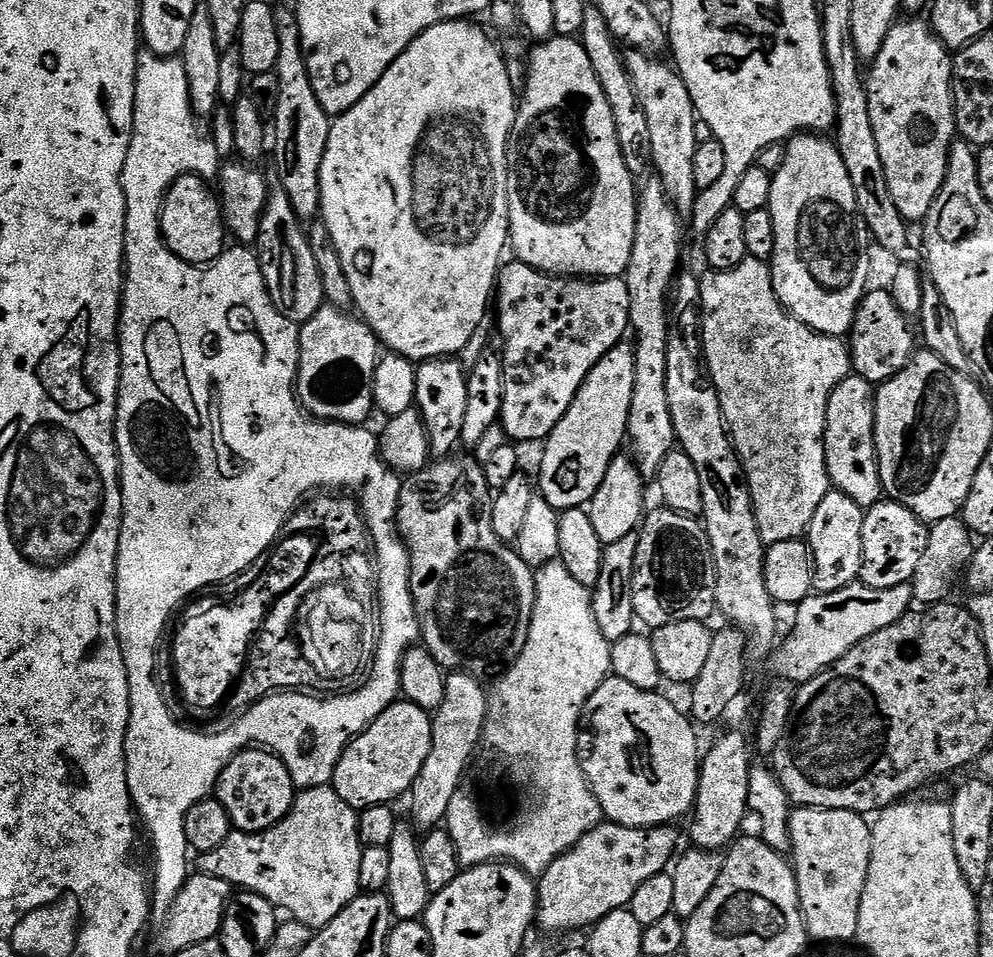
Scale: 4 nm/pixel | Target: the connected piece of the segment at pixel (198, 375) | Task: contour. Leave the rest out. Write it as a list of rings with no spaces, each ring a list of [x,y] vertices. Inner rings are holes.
[[[141,51],[138,58],[138,70],[136,71],[136,94],[134,98],[134,134],[130,142],[130,150],[126,154],[126,166],[122,170],[122,190],[126,194],[126,242],[124,243],[124,295],[120,301],[120,393],[118,394],[118,406],[116,407],[116,452],[120,455],[120,489],[122,490],[122,506],[124,517],[122,518],[122,534],[118,546],[118,562],[116,563],[116,637],[120,639],[120,649],[126,662],[126,674],[130,686],[130,722],[126,730],[126,776],[128,778],[128,789],[132,794],[132,802],[138,813],[139,819],[148,827],[152,835],[152,848],[156,851],[156,880],[154,876],[154,892],[157,897],[165,896],[171,898],[178,895],[182,886],[188,880],[190,869],[188,869],[188,856],[190,849],[186,842],[186,814],[190,814],[192,806],[198,806],[198,802],[209,799],[215,793],[216,784],[220,780],[222,770],[234,759],[239,752],[252,745],[259,745],[265,750],[271,750],[279,756],[281,762],[286,765],[292,775],[297,789],[305,788],[327,788],[334,778],[334,770],[342,758],[344,751],[348,749],[348,743],[360,732],[365,732],[369,726],[378,719],[386,709],[397,703],[401,695],[400,688],[400,663],[409,648],[413,647],[421,639],[420,620],[416,616],[414,606],[414,594],[410,584],[412,574],[412,563],[404,539],[396,530],[396,511],[400,501],[400,488],[402,485],[401,473],[394,471],[384,462],[380,455],[380,442],[377,433],[371,432],[368,426],[357,426],[354,424],[335,424],[332,420],[318,420],[308,415],[304,407],[300,405],[296,394],[296,375],[298,374],[298,362],[300,361],[300,330],[297,324],[282,318],[266,290],[266,282],[262,278],[260,263],[255,251],[248,246],[229,247],[214,264],[203,268],[194,264],[188,264],[182,258],[178,258],[168,248],[164,241],[164,235],[160,229],[160,215],[164,209],[170,186],[179,176],[203,176],[205,178],[216,178],[220,175],[222,158],[214,146],[211,135],[200,133],[201,121],[190,102],[190,82],[186,82],[186,66],[175,56],[155,56],[153,52]],[[316,484],[364,484],[364,504],[368,504],[368,516],[372,516],[374,535],[380,536],[380,548],[382,554],[382,607],[384,607],[384,640],[380,643],[380,655],[374,660],[373,672],[360,688],[345,691],[337,695],[332,708],[324,700],[316,700],[312,705],[304,704],[300,712],[288,716],[289,703],[284,701],[275,708],[263,707],[253,712],[249,722],[230,727],[230,734],[224,736],[219,730],[213,731],[212,736],[208,732],[195,732],[181,721],[172,717],[172,709],[166,706],[164,693],[158,683],[158,653],[162,648],[164,639],[164,627],[171,618],[173,612],[180,607],[180,603],[195,592],[201,592],[212,584],[218,584],[226,580],[232,580],[242,575],[247,568],[257,563],[260,555],[267,553],[281,539],[279,531],[280,521],[291,509],[293,500],[304,492],[304,488],[313,488]]]

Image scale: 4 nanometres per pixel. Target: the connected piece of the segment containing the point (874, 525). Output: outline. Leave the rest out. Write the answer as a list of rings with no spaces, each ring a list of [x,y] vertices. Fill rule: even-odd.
[[[881,499],[879,504],[867,509],[862,526],[862,570],[859,583],[874,586],[878,590],[886,590],[890,586],[902,586],[909,583],[918,570],[918,562],[922,562],[922,554],[926,554],[928,545],[929,525],[914,515],[906,506],[896,503],[895,500]]]

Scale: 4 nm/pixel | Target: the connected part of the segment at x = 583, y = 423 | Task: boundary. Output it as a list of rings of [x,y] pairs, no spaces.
[[[621,342],[616,347],[609,350],[603,358],[594,366],[594,370],[590,370],[590,374],[582,382],[582,386],[578,390],[578,394],[574,398],[574,402],[570,406],[570,410],[566,410],[566,414],[562,418],[562,422],[558,422],[558,426],[554,426],[554,430],[549,434],[547,440],[543,441],[544,457],[540,460],[540,480],[538,476],[538,492],[544,497],[547,504],[557,510],[566,508],[584,508],[588,501],[592,499],[592,495],[598,490],[598,486],[602,486],[602,478],[606,478],[606,470],[610,466],[610,462],[621,451],[620,443],[624,444],[626,433],[628,431],[628,415],[631,410],[631,399],[634,398],[634,382],[635,382],[635,351],[633,345],[628,342]]]

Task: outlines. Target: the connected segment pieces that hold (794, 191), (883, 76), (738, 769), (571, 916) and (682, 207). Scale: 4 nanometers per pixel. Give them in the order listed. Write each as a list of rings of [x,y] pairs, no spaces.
[[[797,134],[787,141],[784,149],[784,161],[778,171],[772,173],[772,186],[770,188],[770,202],[768,209],[774,218],[774,254],[770,261],[772,270],[772,285],[776,291],[776,296],[780,300],[781,306],[791,314],[798,322],[802,322],[808,328],[813,328],[815,332],[822,333],[823,336],[835,336],[844,338],[852,331],[852,322],[856,317],[856,307],[864,299],[868,284],[868,244],[870,237],[868,227],[858,210],[858,202],[854,198],[854,182],[850,182],[850,174],[846,174],[846,162],[842,162],[840,149],[836,147],[831,139],[820,134]]]
[[[904,18],[893,24],[890,34],[886,34],[886,42],[882,42],[882,50],[870,62],[866,72],[866,87],[868,89],[868,101],[870,102],[870,122],[874,125],[874,139],[878,141],[878,155],[882,158],[882,167],[886,170],[886,183],[890,186],[890,198],[894,198],[894,206],[898,206],[898,214],[909,222],[923,222],[930,214],[930,206],[934,206],[934,198],[944,185],[944,179],[948,173],[948,155],[954,141],[957,139],[956,131],[956,107],[952,104],[952,61],[953,53],[945,48],[944,44],[935,32],[932,31],[931,23],[924,18]]]
[[[724,732],[712,744],[712,749],[705,751],[700,766],[700,781],[698,782],[698,794],[692,820],[692,841],[698,848],[709,850],[724,850],[729,847],[741,835],[740,827],[744,819],[749,819],[750,809],[748,795],[750,794],[750,770],[754,763],[754,752],[750,747],[750,740],[740,732]]]
[[[601,822],[592,832],[587,832],[569,852],[558,857],[539,877],[535,923],[541,924],[548,932],[572,932],[575,928],[588,930],[606,914],[627,908],[634,898],[634,890],[638,890],[646,878],[654,878],[654,874],[665,871],[673,863],[677,855],[676,830],[672,826],[627,828],[621,824]]]
[[[643,50],[623,53],[624,65],[628,67],[634,90],[642,110],[646,110],[646,122],[650,126],[650,150],[655,175],[662,182],[666,194],[681,217],[691,217],[696,201],[697,187],[694,182],[694,154],[698,143],[696,107],[686,90],[684,79],[671,63],[663,64],[655,55]]]

